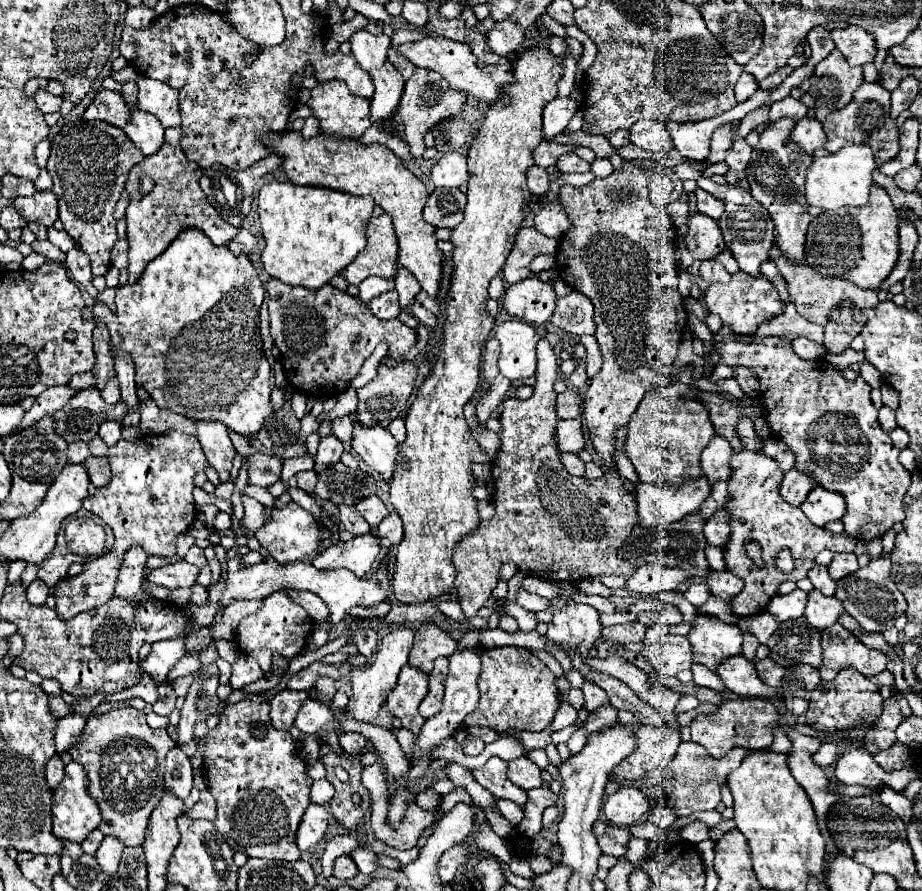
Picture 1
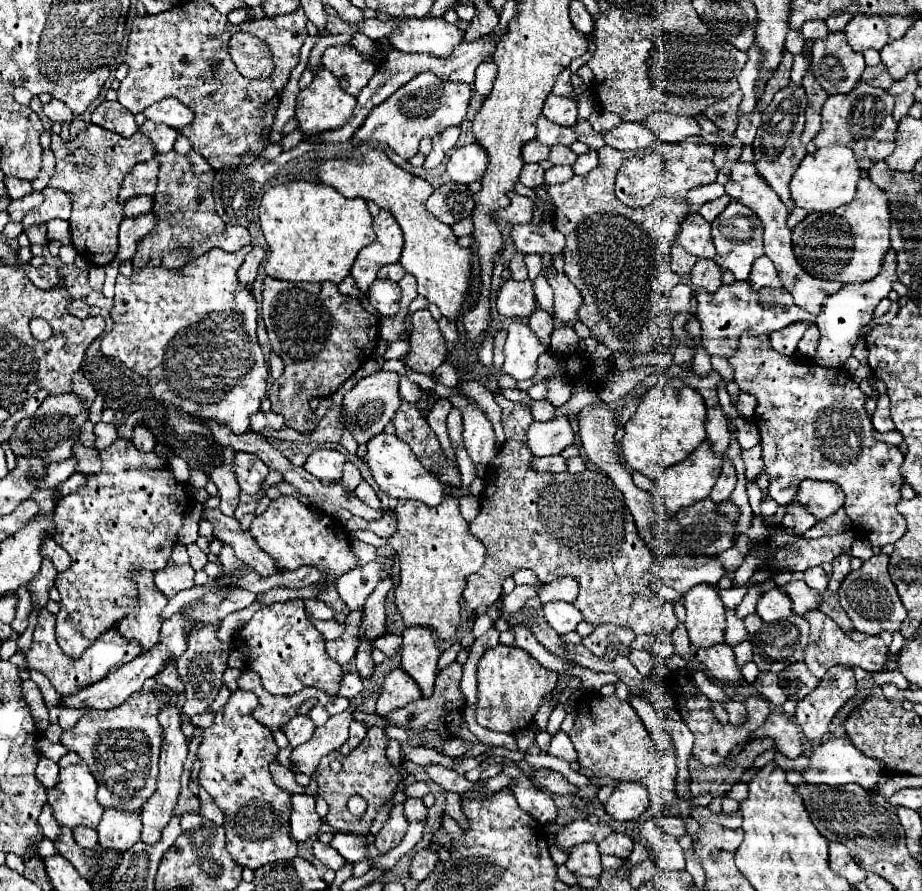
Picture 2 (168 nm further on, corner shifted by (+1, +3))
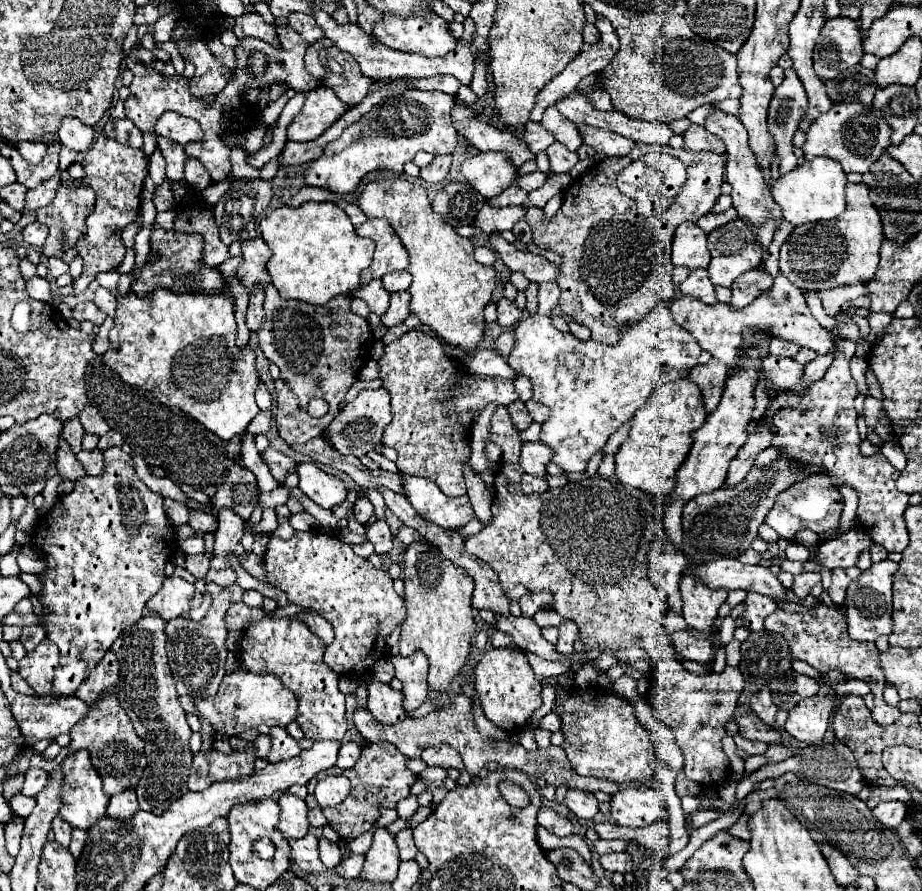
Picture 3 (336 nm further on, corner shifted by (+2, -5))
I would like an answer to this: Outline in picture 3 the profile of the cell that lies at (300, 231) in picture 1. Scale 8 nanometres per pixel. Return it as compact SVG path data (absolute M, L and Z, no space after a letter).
M308 201L296 209L278 207L262 217L260 233L272 251L266 269L278 293L284 299L314 305L324 305L332 297L356 289L360 273L370 265L374 255L374 241L358 237L348 215L334 203Z

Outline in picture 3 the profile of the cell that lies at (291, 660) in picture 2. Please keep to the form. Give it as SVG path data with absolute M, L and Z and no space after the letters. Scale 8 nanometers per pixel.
M264 617L254 627L244 631L240 641L240 659L252 673L280 675L282 683L294 691L300 705L296 723L308 739L342 741L348 729L344 715L344 695L338 689L338 675L332 673L322 661L324 649L326 645L302 621Z

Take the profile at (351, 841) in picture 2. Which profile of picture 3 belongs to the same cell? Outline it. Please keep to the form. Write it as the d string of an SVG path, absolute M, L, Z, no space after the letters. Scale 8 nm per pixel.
M320 837L320 839L318 839L318 851L320 851L320 861L322 861L328 869L334 869L334 867L338 865L338 861L342 861L338 843L332 843L332 841L328 841L326 837Z

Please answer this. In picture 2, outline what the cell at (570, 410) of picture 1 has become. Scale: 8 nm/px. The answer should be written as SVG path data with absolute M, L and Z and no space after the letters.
M529 397L525 399L525 403L531 405L531 409L533 409L533 419L535 419L535 421L547 421L547 419L553 419L553 415L555 415L557 409L559 409L559 407L551 405L549 401L531 401Z

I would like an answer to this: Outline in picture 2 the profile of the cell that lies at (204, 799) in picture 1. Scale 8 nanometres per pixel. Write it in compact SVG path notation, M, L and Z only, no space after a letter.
M199 787L199 803L201 803L201 807L199 807L199 813L203 815L203 817L207 817L207 819L211 819L213 823L217 823L217 825L223 825L223 813L219 811L219 807L215 805L215 799L213 797L209 797L207 795L207 791L203 789L203 787Z

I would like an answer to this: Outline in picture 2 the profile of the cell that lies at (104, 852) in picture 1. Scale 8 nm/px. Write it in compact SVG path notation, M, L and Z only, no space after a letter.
M105 809L97 831L101 847L125 853L133 843L141 839L141 817L139 813Z

